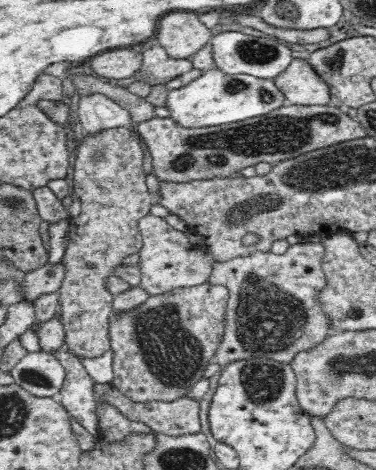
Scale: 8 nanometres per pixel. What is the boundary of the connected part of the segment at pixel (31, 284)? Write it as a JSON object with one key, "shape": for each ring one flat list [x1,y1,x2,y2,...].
{"shape":[[59,261,54,266,47,263,43,267,25,274,21,281,21,294,25,302,32,302,37,296,59,292,65,273,65,264]]}

